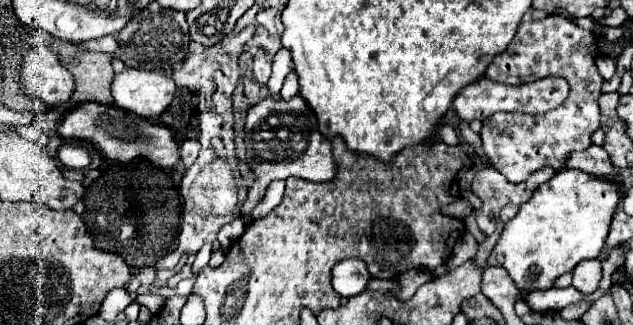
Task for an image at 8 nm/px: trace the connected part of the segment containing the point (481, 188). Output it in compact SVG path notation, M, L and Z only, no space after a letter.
M484 166L476 172L472 180L472 192L482 200L482 206L476 208L476 222L484 236L490 236L494 232L494 226L498 222L500 210L510 202L514 206L522 206L532 198L536 188L544 182L548 182L556 172L550 168L540 168L536 174L530 174L530 178L522 184L508 182L496 168Z

